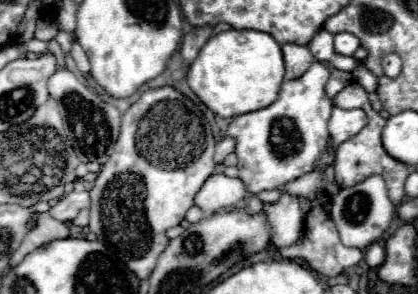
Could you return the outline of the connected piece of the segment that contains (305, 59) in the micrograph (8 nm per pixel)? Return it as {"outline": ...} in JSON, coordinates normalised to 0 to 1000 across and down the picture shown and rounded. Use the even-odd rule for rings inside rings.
{"outline":[[[679,150],[675,184],[679,184],[679,218],[684,218],[684,272],[718,265],[751,211],[751,190],[742,184],[737,156]]]}

